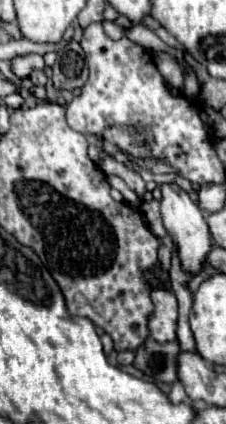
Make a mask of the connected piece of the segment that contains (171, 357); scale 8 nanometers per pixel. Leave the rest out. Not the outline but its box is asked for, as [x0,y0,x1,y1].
[134,337,180,383]

